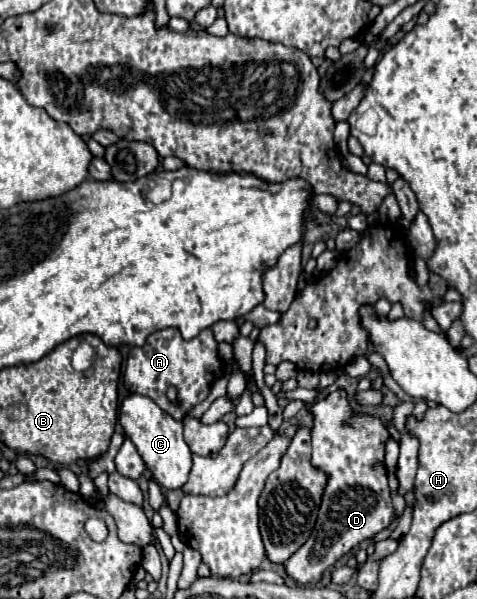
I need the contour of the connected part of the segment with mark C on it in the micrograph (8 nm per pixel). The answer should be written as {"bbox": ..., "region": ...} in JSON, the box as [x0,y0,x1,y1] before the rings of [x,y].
{"bbox":[120,395,192,489],"region":[[[128,395],[120,407],[120,423],[128,439],[136,445],[146,467],[152,471],[154,479],[166,489],[182,489],[192,469],[192,451],[182,437],[182,421],[174,421],[148,397]]]}

